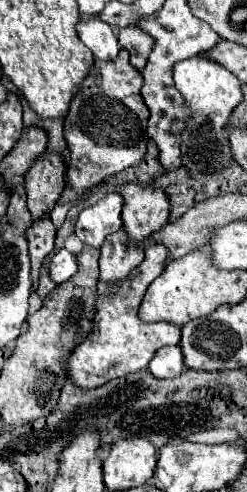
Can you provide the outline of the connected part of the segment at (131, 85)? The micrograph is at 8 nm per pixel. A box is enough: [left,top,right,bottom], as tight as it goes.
[61,26,153,204]

